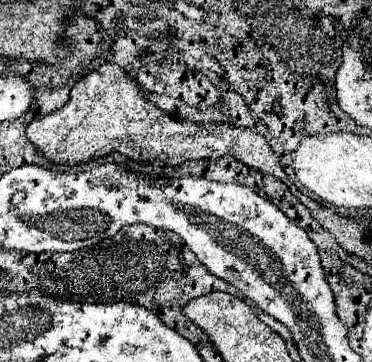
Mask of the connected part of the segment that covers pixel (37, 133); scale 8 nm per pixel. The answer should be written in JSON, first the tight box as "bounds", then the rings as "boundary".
{"bounds":[27,64,235,168],"boundary":[[[103,64],[95,72],[83,76],[73,88],[69,102],[27,126],[27,138],[35,150],[53,164],[85,164],[95,158],[119,152],[135,162],[159,162],[179,168],[193,160],[217,160],[235,154],[235,126],[187,124],[161,112],[147,102],[135,78],[127,76],[117,64]]]}

